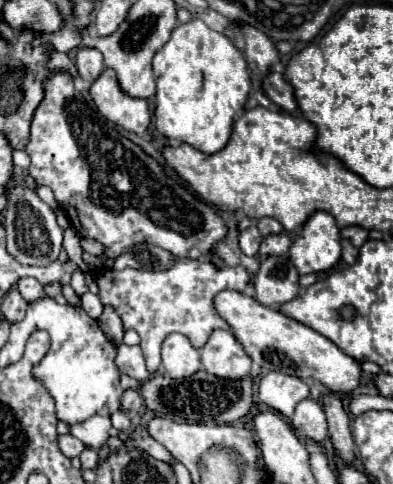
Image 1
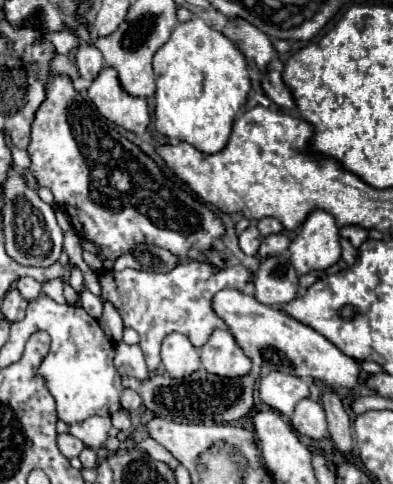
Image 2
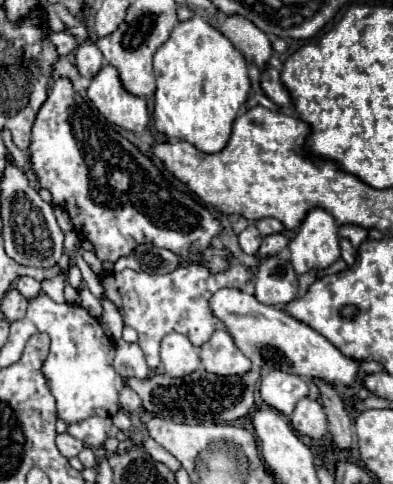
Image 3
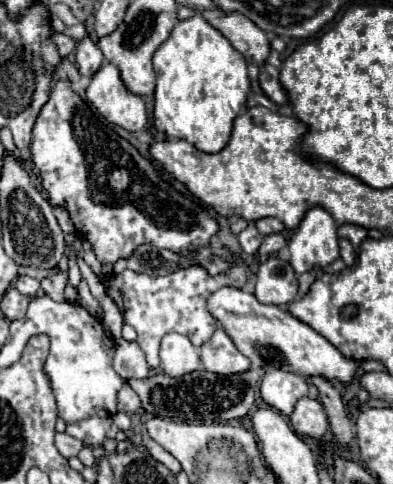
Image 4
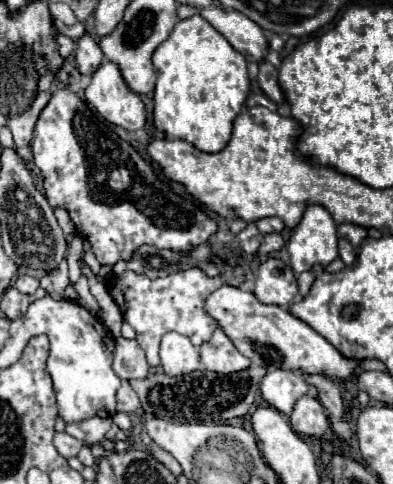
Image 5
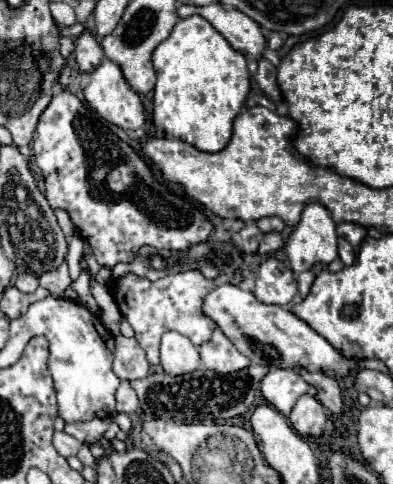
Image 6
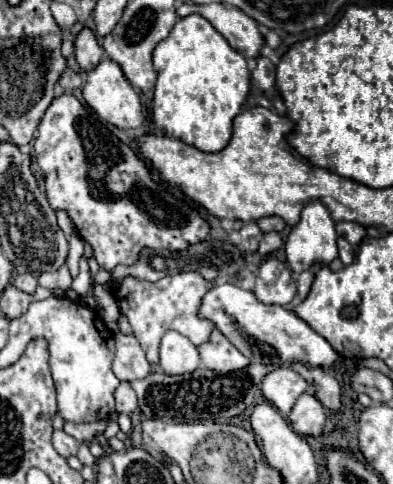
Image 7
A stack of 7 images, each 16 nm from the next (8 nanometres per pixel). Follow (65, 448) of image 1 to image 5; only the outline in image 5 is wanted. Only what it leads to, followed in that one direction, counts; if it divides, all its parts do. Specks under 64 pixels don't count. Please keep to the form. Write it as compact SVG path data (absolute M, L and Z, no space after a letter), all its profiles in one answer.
M56 432L56 436L54 436L54 446L56 446L56 450L58 450L64 458L70 458L70 456L76 456L76 454L78 454L78 450L82 448L82 442L76 440L76 438L72 438L72 436L66 434L66 432Z

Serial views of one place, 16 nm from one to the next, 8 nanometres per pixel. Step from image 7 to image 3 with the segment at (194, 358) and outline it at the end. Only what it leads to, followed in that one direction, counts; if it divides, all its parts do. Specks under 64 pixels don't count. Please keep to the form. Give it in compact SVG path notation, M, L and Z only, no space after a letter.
M178 332L168 334L162 340L162 366L172 378L180 378L186 374L192 374L200 368L200 354L198 348L192 346L192 342Z

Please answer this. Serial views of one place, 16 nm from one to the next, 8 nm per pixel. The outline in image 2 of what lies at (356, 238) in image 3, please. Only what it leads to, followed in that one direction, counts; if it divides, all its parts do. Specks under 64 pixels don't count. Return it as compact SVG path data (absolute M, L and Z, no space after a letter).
M344 226L344 228L340 228L340 236L350 240L354 248L360 248L360 244L368 238L368 230L360 228L360 226Z

